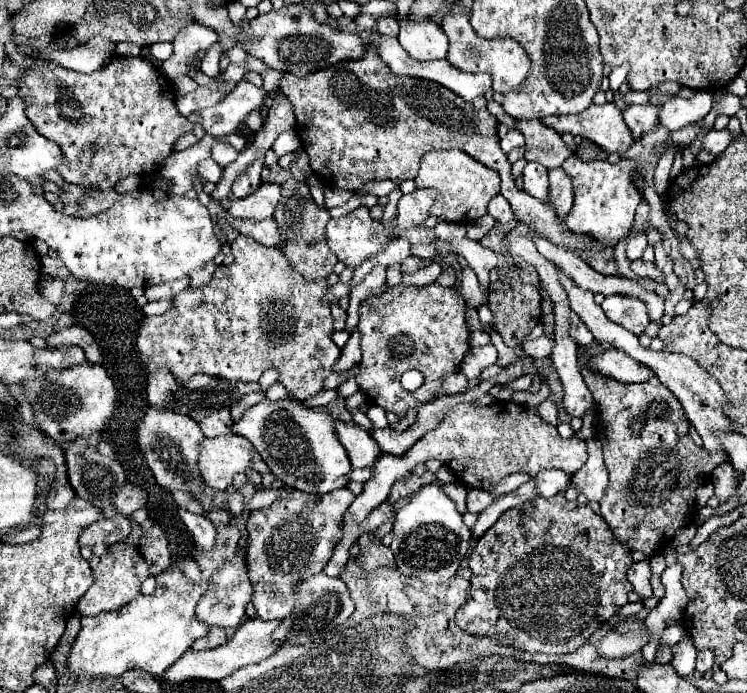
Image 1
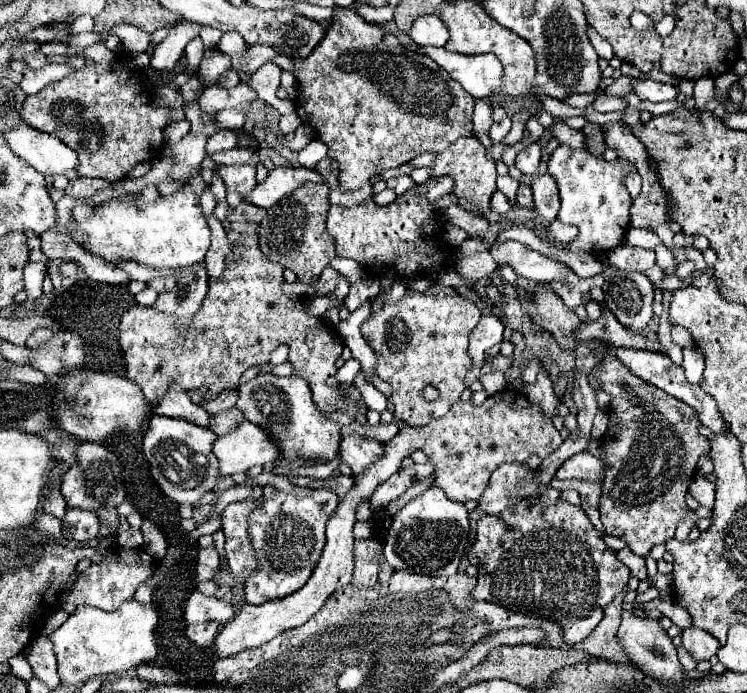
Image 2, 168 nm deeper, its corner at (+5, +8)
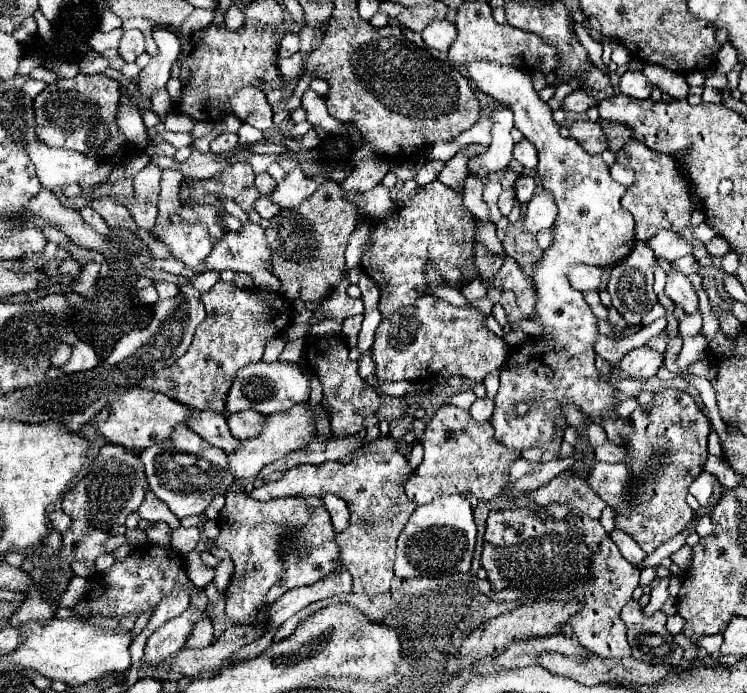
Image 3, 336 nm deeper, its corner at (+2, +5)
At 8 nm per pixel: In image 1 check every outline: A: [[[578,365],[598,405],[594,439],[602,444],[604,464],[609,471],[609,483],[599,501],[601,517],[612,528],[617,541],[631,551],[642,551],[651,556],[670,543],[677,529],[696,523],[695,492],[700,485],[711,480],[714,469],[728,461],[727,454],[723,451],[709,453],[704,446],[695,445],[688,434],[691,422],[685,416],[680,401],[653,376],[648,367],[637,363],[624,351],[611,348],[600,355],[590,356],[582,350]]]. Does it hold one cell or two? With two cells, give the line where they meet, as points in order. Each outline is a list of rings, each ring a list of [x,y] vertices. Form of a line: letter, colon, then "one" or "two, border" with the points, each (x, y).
A: two, border (590, 356), (586, 365), (591, 370), (595, 370), (616, 381), (639, 383), (652, 376)

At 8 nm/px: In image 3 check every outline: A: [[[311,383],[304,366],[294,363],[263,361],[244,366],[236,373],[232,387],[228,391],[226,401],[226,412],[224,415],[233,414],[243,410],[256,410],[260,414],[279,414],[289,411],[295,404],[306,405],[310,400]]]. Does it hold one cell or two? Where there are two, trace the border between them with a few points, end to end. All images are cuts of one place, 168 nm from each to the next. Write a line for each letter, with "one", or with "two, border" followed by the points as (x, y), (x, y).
A: one

